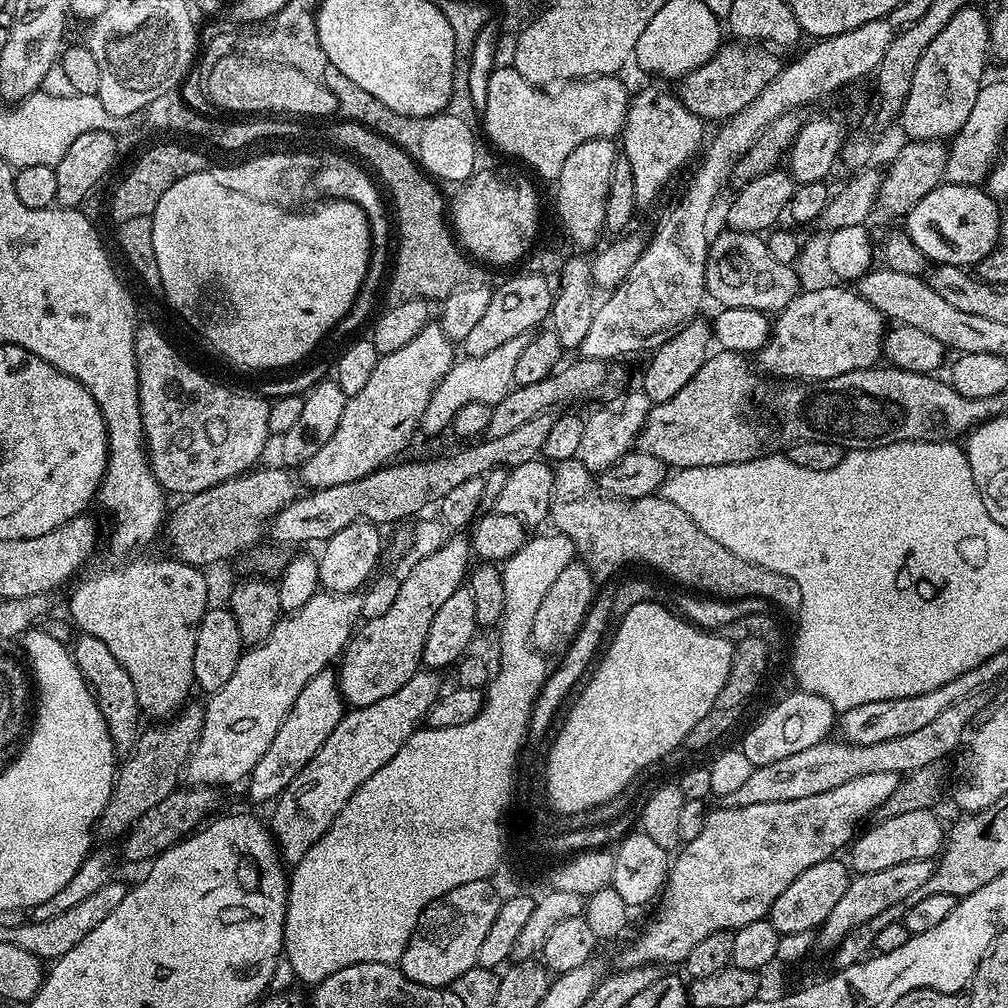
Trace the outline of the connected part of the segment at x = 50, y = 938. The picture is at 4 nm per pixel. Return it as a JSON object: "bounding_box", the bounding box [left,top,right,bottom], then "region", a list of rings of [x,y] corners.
{"bounding_box":[4,878,128,962],"region":[[[114,878],[106,882],[106,886],[94,890],[90,898],[78,902],[78,906],[70,906],[70,910],[65,910],[63,914],[54,914],[54,918],[46,918],[46,922],[29,919],[27,923],[15,928],[14,932],[8,932],[8,936],[4,936],[4,942],[22,946],[22,950],[30,950],[30,954],[34,954],[39,960],[54,962],[62,954],[74,950],[74,946],[78,946],[78,942],[82,942],[82,938],[86,938],[86,934],[90,934],[94,926],[99,926],[108,915],[114,914],[114,910],[118,910],[122,903],[122,898],[126,898],[128,890],[127,883],[123,884],[120,878]]]}

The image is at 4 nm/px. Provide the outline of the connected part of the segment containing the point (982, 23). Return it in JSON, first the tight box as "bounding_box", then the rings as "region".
{"bounding_box":[898,6,990,140],"region":[[[969,6],[958,10],[958,14],[954,14],[954,18],[950,18],[950,22],[946,22],[946,26],[942,26],[942,34],[938,34],[938,38],[934,38],[934,42],[930,42],[930,46],[926,46],[926,51],[922,53],[922,58],[918,58],[918,67],[914,70],[914,82],[910,82],[910,94],[906,98],[904,108],[900,111],[898,124],[904,127],[905,137],[908,140],[939,140],[955,136],[958,130],[962,130],[966,117],[970,114],[970,110],[974,107],[974,102],[978,99],[981,84],[985,83],[984,67],[990,64],[990,45],[988,43],[988,18],[983,11],[980,12],[975,6]]]}

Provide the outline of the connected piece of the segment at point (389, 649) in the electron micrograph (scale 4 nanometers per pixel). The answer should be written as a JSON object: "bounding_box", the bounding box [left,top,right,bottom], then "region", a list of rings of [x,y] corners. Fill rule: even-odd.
{"bounding_box":[338,534,472,708],"region":[[[464,534],[449,536],[452,537],[445,544],[443,541],[430,555],[422,558],[422,562],[418,562],[418,566],[414,566],[414,570],[410,570],[408,576],[401,579],[398,598],[394,598],[394,602],[390,605],[390,610],[386,610],[386,614],[381,614],[373,620],[364,620],[355,629],[338,664],[340,693],[344,695],[345,705],[361,708],[379,702],[381,698],[394,694],[394,690],[402,690],[402,686],[406,686],[406,682],[410,682],[412,675],[421,667],[426,638],[430,634],[430,626],[438,614],[438,609],[447,602],[450,594],[454,594],[454,590],[458,590],[465,583],[470,572],[468,560],[470,561],[472,556],[472,546],[469,537]]]}

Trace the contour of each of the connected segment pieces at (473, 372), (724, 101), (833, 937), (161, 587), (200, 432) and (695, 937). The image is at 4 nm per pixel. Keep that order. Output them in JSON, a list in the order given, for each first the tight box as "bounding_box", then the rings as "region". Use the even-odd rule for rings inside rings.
[{"bounding_box":[418,336,528,436],"region":[[[528,336],[510,338],[510,342],[490,350],[490,354],[482,354],[482,358],[464,356],[457,359],[451,370],[442,378],[442,382],[438,382],[424,411],[424,418],[418,425],[419,431],[424,431],[428,436],[436,436],[443,428],[451,429],[452,420],[458,414],[458,410],[462,410],[462,406],[470,406],[470,402],[491,405],[502,402],[502,398],[506,398],[506,394],[514,387],[514,365],[517,364],[522,350],[526,350],[528,339]]]},{"bounding_box":[678,42,782,122],"region":[[[724,42],[715,54],[697,69],[690,70],[678,80],[678,97],[685,108],[704,122],[723,122],[737,116],[774,78],[778,78],[782,60],[771,47],[756,42]],[[773,52],[773,53],[772,53]]]},{"bounding_box":[818,858,936,950],"region":[[[918,858],[915,862],[901,862],[899,866],[890,866],[886,870],[874,870],[873,872],[861,872],[853,875],[846,886],[846,894],[830,910],[830,918],[820,925],[818,929],[819,947],[834,950],[842,942],[842,938],[854,930],[854,926],[862,926],[862,922],[870,922],[870,918],[882,914],[890,906],[894,906],[900,900],[911,901],[914,890],[930,878],[936,869],[936,860]]]},{"bounding_box":[66,556,210,722],"region":[[[140,556],[129,564],[90,573],[73,590],[66,611],[83,635],[98,638],[110,649],[110,654],[126,666],[126,674],[130,674],[130,682],[134,682],[134,694],[138,694],[141,713],[145,717],[153,716],[151,719],[156,722],[175,716],[189,699],[188,691],[193,691],[194,638],[210,607],[208,580],[200,573],[203,571],[195,564],[165,556]]]},{"bounding_box":[134,323,270,497],"region":[[[141,323],[136,330],[134,338],[134,354],[136,355],[136,365],[138,366],[138,398],[140,399],[140,409],[142,410],[142,426],[144,427],[144,447],[148,453],[148,464],[152,468],[154,478],[162,487],[165,493],[172,494],[177,492],[177,497],[193,496],[202,490],[210,490],[222,482],[226,482],[234,476],[243,475],[248,469],[253,467],[252,464],[264,452],[264,447],[270,441],[268,431],[268,406],[269,401],[260,394],[255,396],[243,396],[242,393],[227,392],[220,384],[215,384],[208,376],[203,376],[194,365],[188,360],[180,357],[180,352],[174,345],[168,344],[168,340],[152,324]]]},{"bounding_box":[621,774,898,968],"region":[[[861,774],[834,790],[826,790],[826,794],[810,794],[810,798],[794,798],[792,802],[758,802],[758,806],[741,808],[723,806],[717,812],[709,811],[706,826],[702,826],[698,838],[687,841],[675,853],[677,856],[671,861],[668,882],[659,901],[660,909],[645,926],[644,933],[621,954],[621,965],[624,968],[637,968],[643,964],[679,965],[701,938],[718,930],[735,930],[765,919],[778,894],[782,894],[798,874],[810,870],[810,866],[818,866],[818,862],[833,859],[839,848],[847,849],[851,845],[858,829],[865,823],[863,820],[878,812],[897,783],[898,776],[894,774]]]}]

